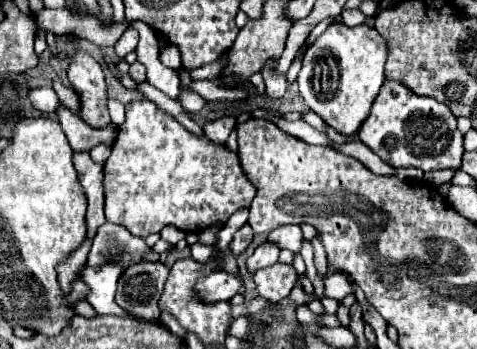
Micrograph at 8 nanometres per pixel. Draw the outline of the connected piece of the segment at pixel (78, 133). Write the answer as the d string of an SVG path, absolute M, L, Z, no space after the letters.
M62 102L58 104L58 122L62 124L62 130L66 132L70 146L74 150L92 150L98 144L112 144L116 140L118 128L114 124L108 124L106 128L90 128L88 124L84 124L78 116L74 116Z

